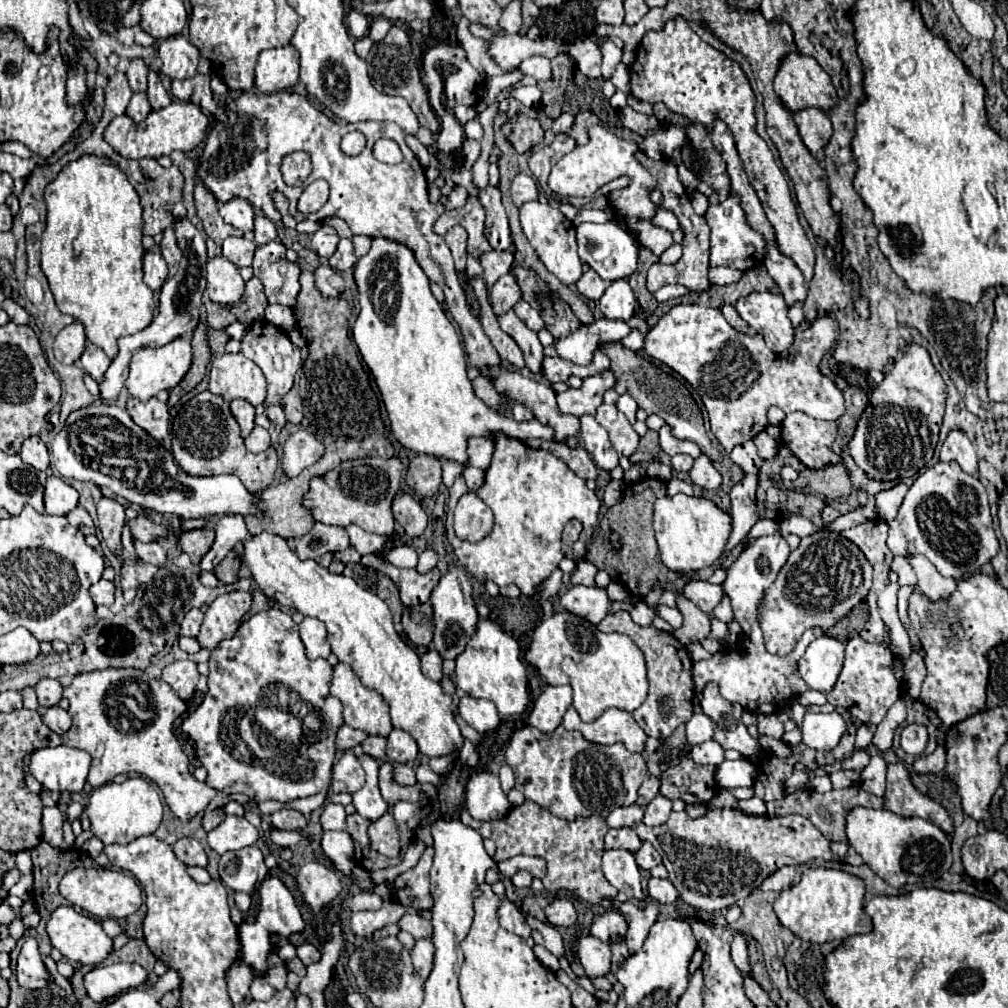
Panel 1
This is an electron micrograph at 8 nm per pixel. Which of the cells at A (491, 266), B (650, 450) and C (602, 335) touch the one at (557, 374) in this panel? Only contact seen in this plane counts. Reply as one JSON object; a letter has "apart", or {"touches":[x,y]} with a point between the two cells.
{"A":"apart","B":"apart","C":{"touches":[573,363]}}

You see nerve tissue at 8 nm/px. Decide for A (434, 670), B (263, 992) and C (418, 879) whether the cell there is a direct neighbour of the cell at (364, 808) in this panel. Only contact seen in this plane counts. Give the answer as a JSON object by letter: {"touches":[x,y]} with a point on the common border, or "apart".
{"A":"apart","B":"apart","C":"apart"}

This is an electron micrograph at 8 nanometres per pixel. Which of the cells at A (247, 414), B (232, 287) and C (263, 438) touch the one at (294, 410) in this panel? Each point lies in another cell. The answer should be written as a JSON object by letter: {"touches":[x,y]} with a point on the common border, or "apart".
{"A":"apart","B":"apart","C":"apart"}

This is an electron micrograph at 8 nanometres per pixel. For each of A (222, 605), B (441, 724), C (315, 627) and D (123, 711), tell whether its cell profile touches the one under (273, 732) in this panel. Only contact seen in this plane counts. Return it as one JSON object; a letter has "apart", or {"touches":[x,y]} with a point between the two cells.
{"A":{"touches":[228,637]},"B":{"touches":[282,607]},"C":{"touches":[305,647]},"D":{"touches":[210,786]}}

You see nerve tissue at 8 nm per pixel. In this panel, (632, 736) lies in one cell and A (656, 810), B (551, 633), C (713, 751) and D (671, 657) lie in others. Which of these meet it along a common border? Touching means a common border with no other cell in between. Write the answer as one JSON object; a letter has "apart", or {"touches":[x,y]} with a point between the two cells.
{"A":"apart","B":{"touches":[600,715]},"C":"apart","D":{"touches":[639,724]}}

